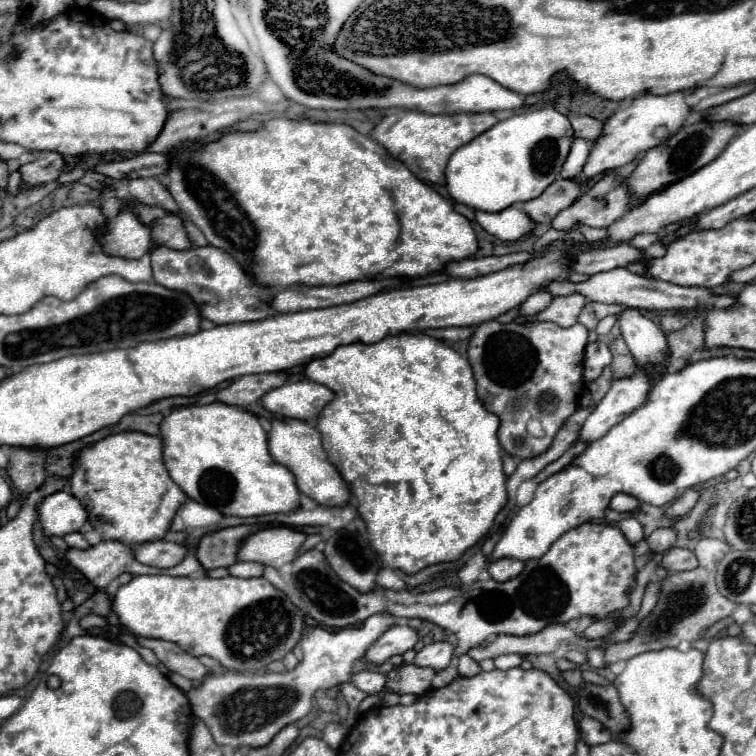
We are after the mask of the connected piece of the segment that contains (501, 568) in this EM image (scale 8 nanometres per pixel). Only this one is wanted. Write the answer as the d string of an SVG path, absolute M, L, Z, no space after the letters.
M498 559L490 565L490 575L494 581L508 581L520 575L522 569L524 569L524 563L518 559Z

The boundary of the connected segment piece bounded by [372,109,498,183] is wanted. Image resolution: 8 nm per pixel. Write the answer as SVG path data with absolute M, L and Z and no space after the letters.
M392 109L388 111L372 137L386 147L396 159L400 159L418 179L436 183L444 179L444 167L450 155L464 143L472 141L474 137L482 135L490 127L494 127L498 119L492 113L456 113L456 115L428 115L422 111L408 111L408 109Z

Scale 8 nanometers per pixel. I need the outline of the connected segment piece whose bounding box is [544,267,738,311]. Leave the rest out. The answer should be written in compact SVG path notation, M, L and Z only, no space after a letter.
M624 267L590 275L586 281L580 281L580 283L572 283L568 277L562 277L558 281L548 283L544 287L544 291L548 291L552 297L568 297L568 295L578 293L578 295L586 297L588 301L618 303L624 307L634 307L634 309L644 309L644 311L694 311L694 309L708 311L712 307L728 309L728 307L734 307L738 303L738 299L734 295L714 293L714 291L702 289L702 287L680 287L680 285L672 285L672 283L664 283L664 281L646 279L642 275L630 273Z

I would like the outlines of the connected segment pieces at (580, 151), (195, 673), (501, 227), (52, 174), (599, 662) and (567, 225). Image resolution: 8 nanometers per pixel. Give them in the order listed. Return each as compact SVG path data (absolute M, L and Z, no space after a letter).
M574 139L572 149L568 153L568 159L566 159L564 167L562 167L562 177L570 179L570 177L580 175L584 163L588 159L588 153L590 153L590 143L586 139Z
M136 637L136 641L138 641L138 645L152 649L162 665L166 665L174 673L184 675L186 679L200 681L208 673L208 669L204 665L200 665L200 661L196 657L188 655L176 643L160 641L160 639L148 639L148 637Z
M512 205L500 213L476 213L476 221L482 229L486 229L490 235L494 235L500 241L518 241L524 235L528 235L534 227L532 219L520 211L518 205Z
M48 153L46 159L38 159L38 161L32 161L32 163L26 163L22 165L18 171L22 175L22 181L30 187L36 187L36 185L44 185L44 183L50 183L50 181L56 181L60 171L64 169L64 157L60 153Z
M594 647L594 649L588 649L588 665L594 667L594 669L604 669L608 667L608 663L604 661L604 647Z
M604 175L576 203L560 211L554 217L552 227L558 231L572 231L580 225L610 227L632 207L632 203L634 201L622 181L612 175Z

